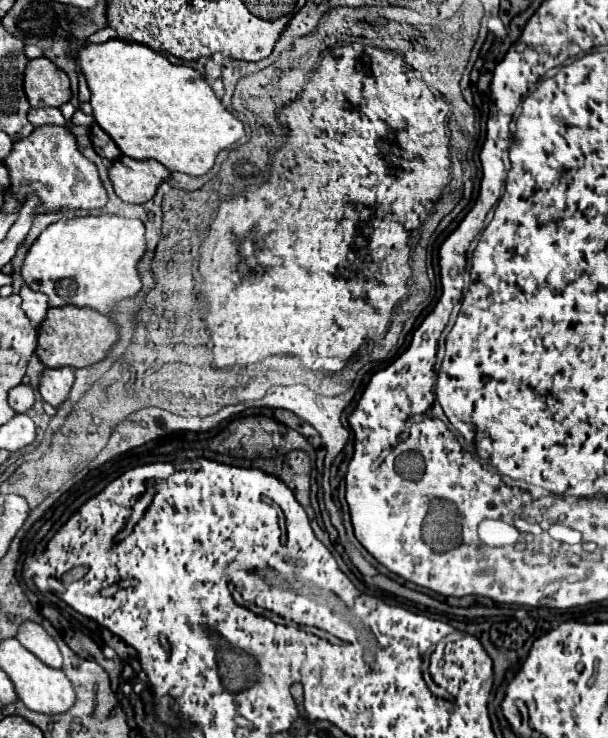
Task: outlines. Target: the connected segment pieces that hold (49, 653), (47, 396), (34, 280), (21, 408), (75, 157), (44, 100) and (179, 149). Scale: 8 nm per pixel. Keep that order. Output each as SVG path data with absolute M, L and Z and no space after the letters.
M23 621L19 625L19 631L15 635L19 643L29 649L33 655L37 655L41 661L45 661L49 667L59 669L61 667L61 653L57 649L57 643L51 635L45 633L45 629L33 621Z
M59 367L59 369L43 369L41 373L41 383L39 383L39 393L41 397L57 407L59 403L65 401L71 385L73 385L73 369L71 367Z
M109 213L59 219L45 227L25 253L21 277L33 291L49 297L49 307L77 305L109 313L115 301L133 297L141 289L135 265L145 253L143 233L145 227L139 219Z
M17 385L17 387L13 387L9 393L7 393L7 401L9 401L9 405L17 411L17 413L25 413L25 411L29 411L31 409L31 405L33 405L33 401L35 401L35 393L33 393L33 389L29 387L29 385Z
M41 127L41 129L35 129L29 137L15 141L13 151L5 159L5 165L7 165L9 175L11 175L11 191L17 195L17 199L21 203L23 203L27 193L39 195L41 207L37 209L37 213L53 211L53 209L61 209L61 207L67 207L67 209L99 209L107 203L107 193L101 185L97 167L79 153L77 143L75 143L75 139L67 127L63 127L63 129L61 127Z
M31 59L25 67L23 91L33 109L61 107L71 99L69 79L63 71L53 67L49 59Z
M121 39L87 43L75 49L75 61L87 79L97 125L133 159L155 159L169 171L205 175L215 155L245 133L243 123L223 109L201 73L173 65L143 43Z

